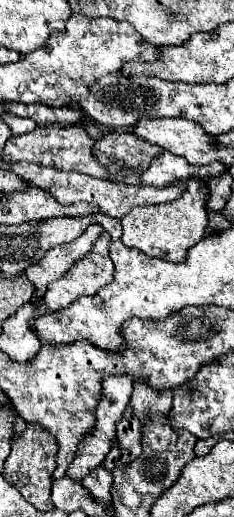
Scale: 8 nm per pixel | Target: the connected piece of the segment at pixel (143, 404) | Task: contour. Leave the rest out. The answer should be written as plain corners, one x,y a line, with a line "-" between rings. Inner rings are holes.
143,379
135,381
135,389
131,395
131,407
139,419
147,419
149,413
169,413
173,403
173,391
151,391

